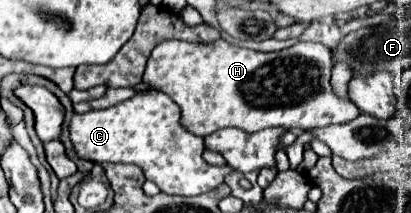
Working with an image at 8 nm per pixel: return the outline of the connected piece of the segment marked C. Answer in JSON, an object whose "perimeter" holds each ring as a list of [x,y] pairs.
{"perimeter":[[[146,90],[134,94],[130,100],[110,106],[106,110],[90,110],[86,114],[74,114],[70,120],[70,142],[74,152],[82,160],[90,162],[122,162],[122,164],[136,164],[144,170],[146,180],[152,180],[160,192],[166,194],[180,194],[180,196],[198,196],[204,192],[214,190],[232,172],[230,166],[210,166],[202,158],[202,138],[186,132],[180,124],[180,108],[170,100],[170,96],[158,90]]]}

